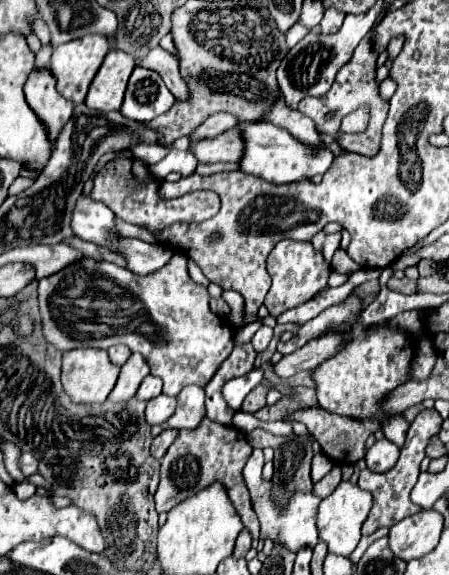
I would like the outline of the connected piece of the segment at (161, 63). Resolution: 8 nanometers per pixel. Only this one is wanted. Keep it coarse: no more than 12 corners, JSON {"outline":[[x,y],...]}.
{"outline":[[161,46],[135,64],[161,72],[167,88],[185,100],[187,88],[179,76],[179,60]]}

